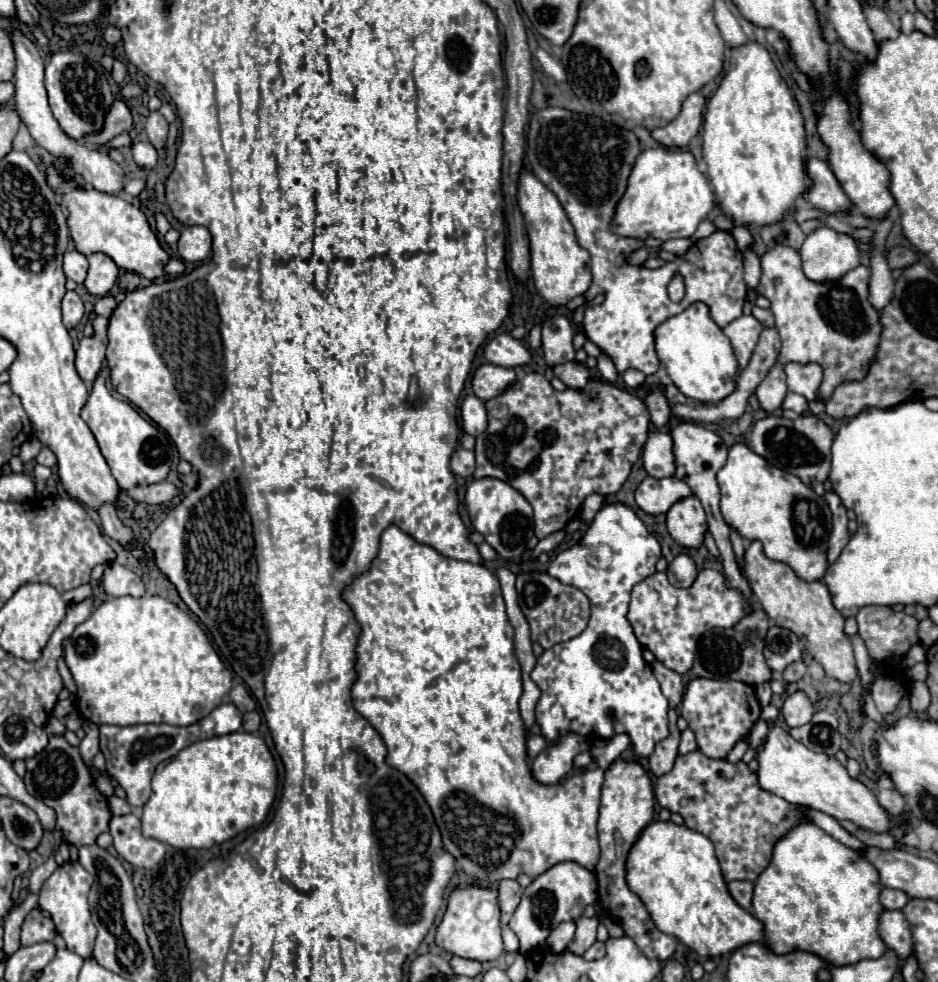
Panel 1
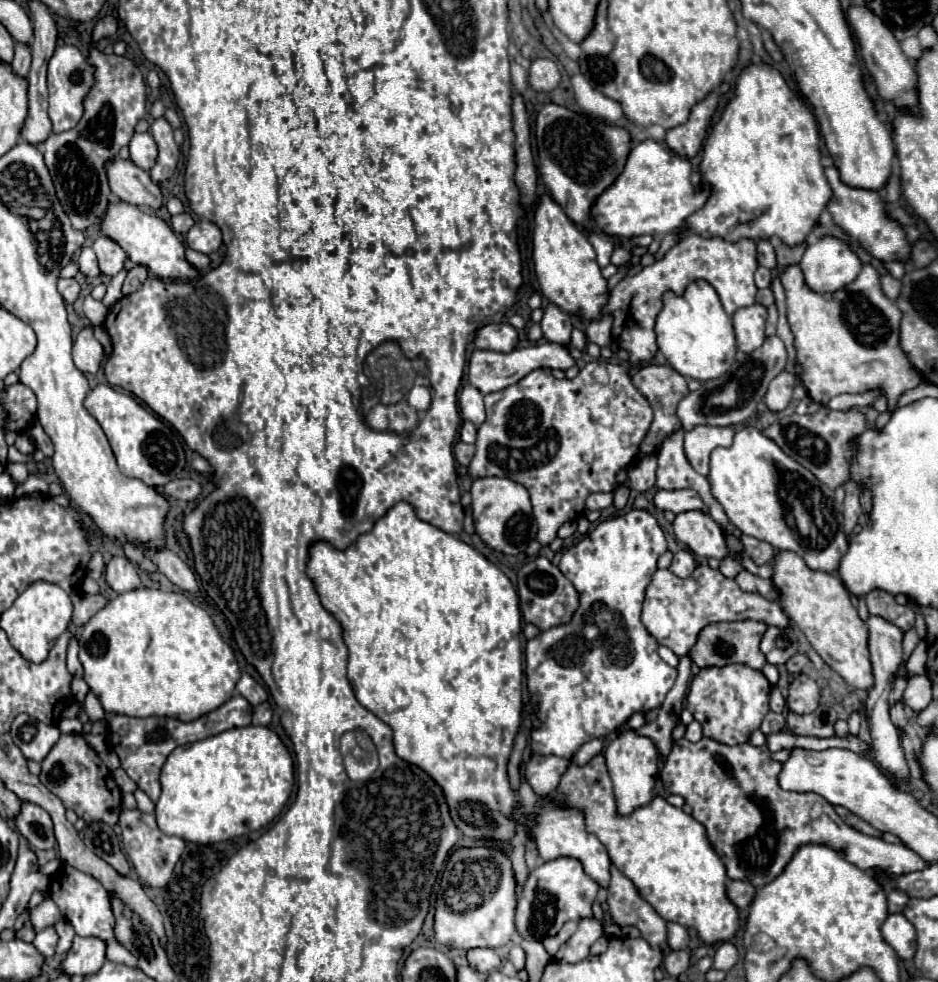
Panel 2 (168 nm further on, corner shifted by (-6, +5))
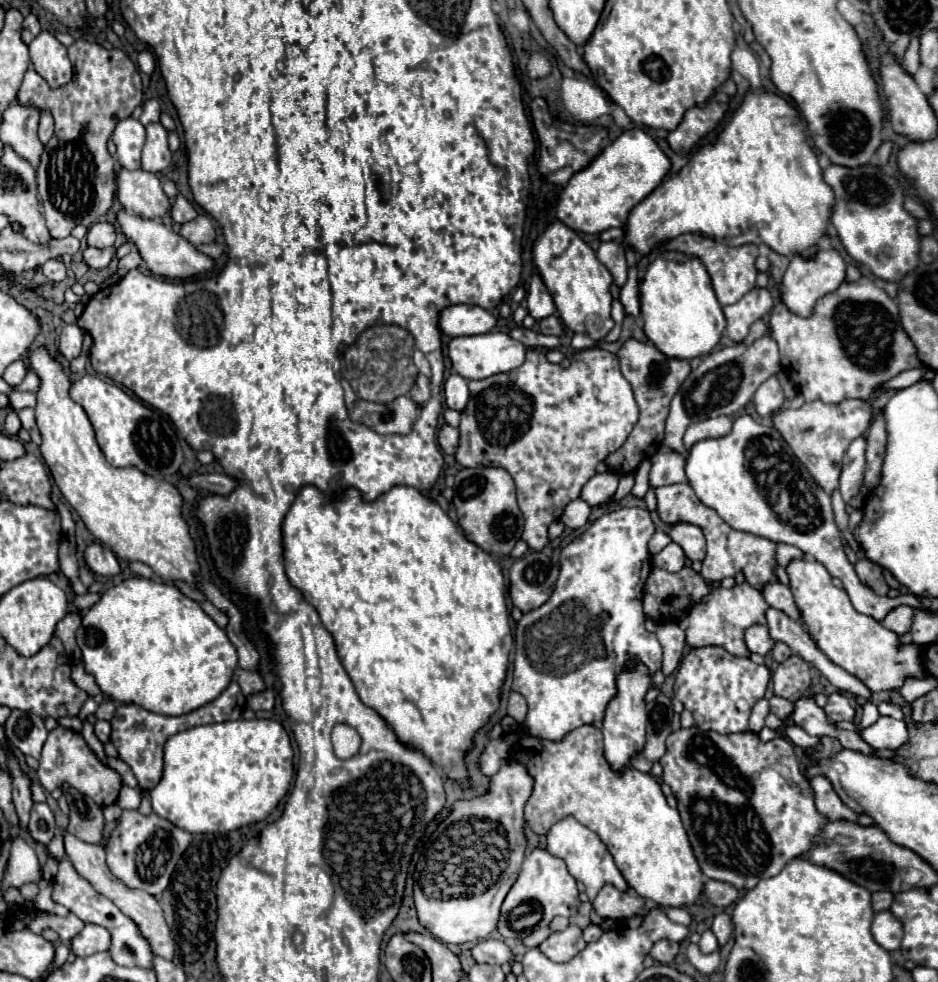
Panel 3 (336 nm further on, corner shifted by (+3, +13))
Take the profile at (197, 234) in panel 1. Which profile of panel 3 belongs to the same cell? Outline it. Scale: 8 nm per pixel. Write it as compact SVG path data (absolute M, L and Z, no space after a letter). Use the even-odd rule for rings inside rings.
M198 215L196 219L188 221L182 225L180 235L190 241L192 245L202 245L202 243L212 243L216 239L216 231L212 225L212 219L208 215Z

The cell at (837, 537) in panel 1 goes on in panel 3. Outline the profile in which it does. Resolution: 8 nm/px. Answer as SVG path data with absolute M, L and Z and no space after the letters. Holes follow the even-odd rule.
M858 437L852 441L852 445L848 447L848 451L844 455L840 487L838 487L844 503L850 503L850 499L858 493L858 489L864 481L864 467L866 467L864 451L866 451L866 441L864 441L864 437Z

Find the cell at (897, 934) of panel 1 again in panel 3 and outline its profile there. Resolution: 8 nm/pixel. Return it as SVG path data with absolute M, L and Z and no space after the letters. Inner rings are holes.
M878 911L872 921L872 935L886 951L894 951L900 949L900 939L904 935L904 929L890 911Z

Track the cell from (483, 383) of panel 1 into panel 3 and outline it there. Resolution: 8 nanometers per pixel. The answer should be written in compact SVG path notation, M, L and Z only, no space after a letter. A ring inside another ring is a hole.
M484 333L484 335L468 335L468 337L456 337L448 345L448 357L452 361L452 367L458 375L464 379L486 379L498 373L508 373L524 363L526 357L526 345L512 339L508 333Z

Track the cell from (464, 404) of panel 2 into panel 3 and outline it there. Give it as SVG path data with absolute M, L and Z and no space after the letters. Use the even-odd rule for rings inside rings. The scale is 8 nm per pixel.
M452 373L444 383L444 397L450 409L464 411L464 407L468 405L468 381L458 373Z

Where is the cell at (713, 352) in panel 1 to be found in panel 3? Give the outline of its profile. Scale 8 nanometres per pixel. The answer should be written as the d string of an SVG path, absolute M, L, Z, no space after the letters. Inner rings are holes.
M660 253L640 283L640 309L646 337L672 359L692 361L714 351L726 329L722 307L714 295L706 267L684 253Z

